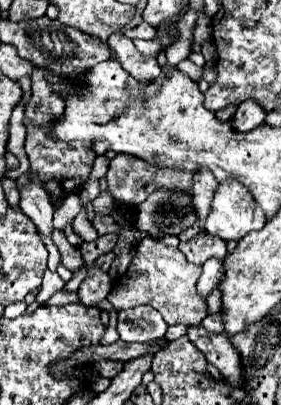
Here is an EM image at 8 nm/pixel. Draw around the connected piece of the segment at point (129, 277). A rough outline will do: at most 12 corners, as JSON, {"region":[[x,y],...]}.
{"region":[[144,238],[108,302],[154,306],[168,324],[196,326],[202,274],[177,247]]}

